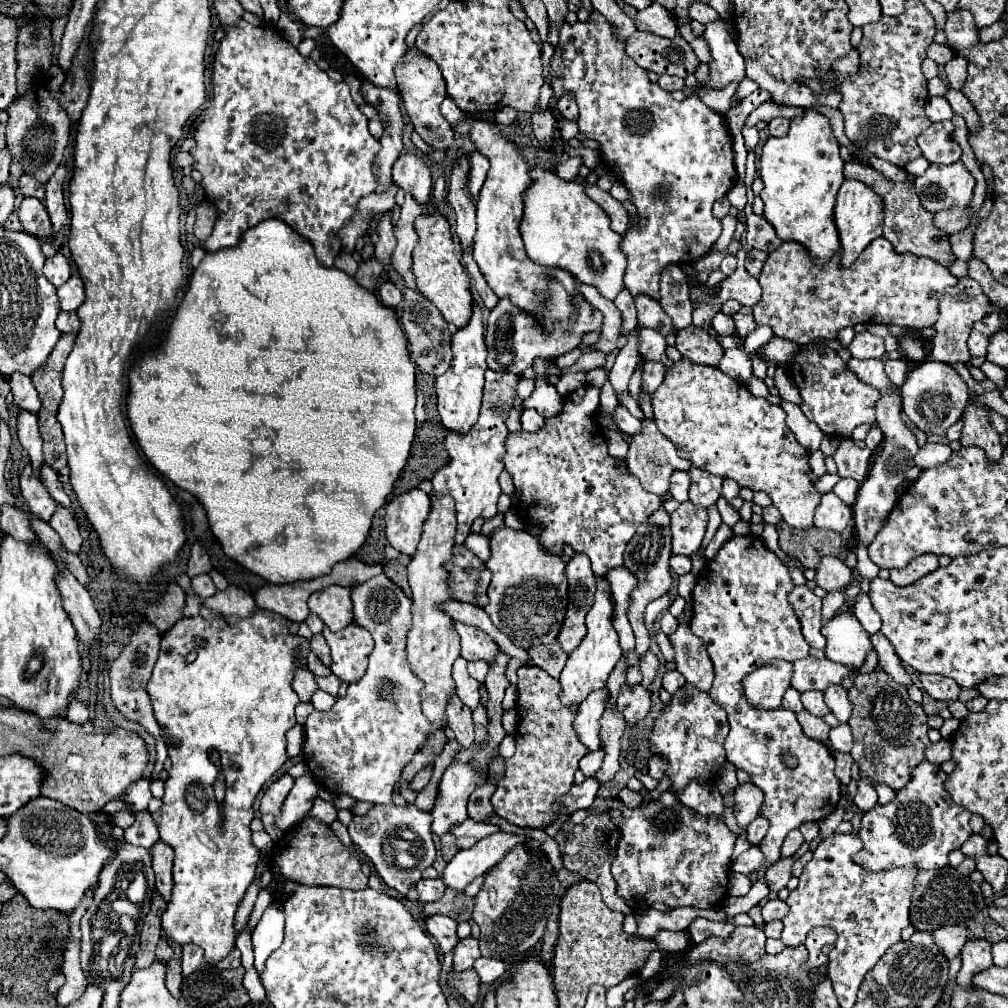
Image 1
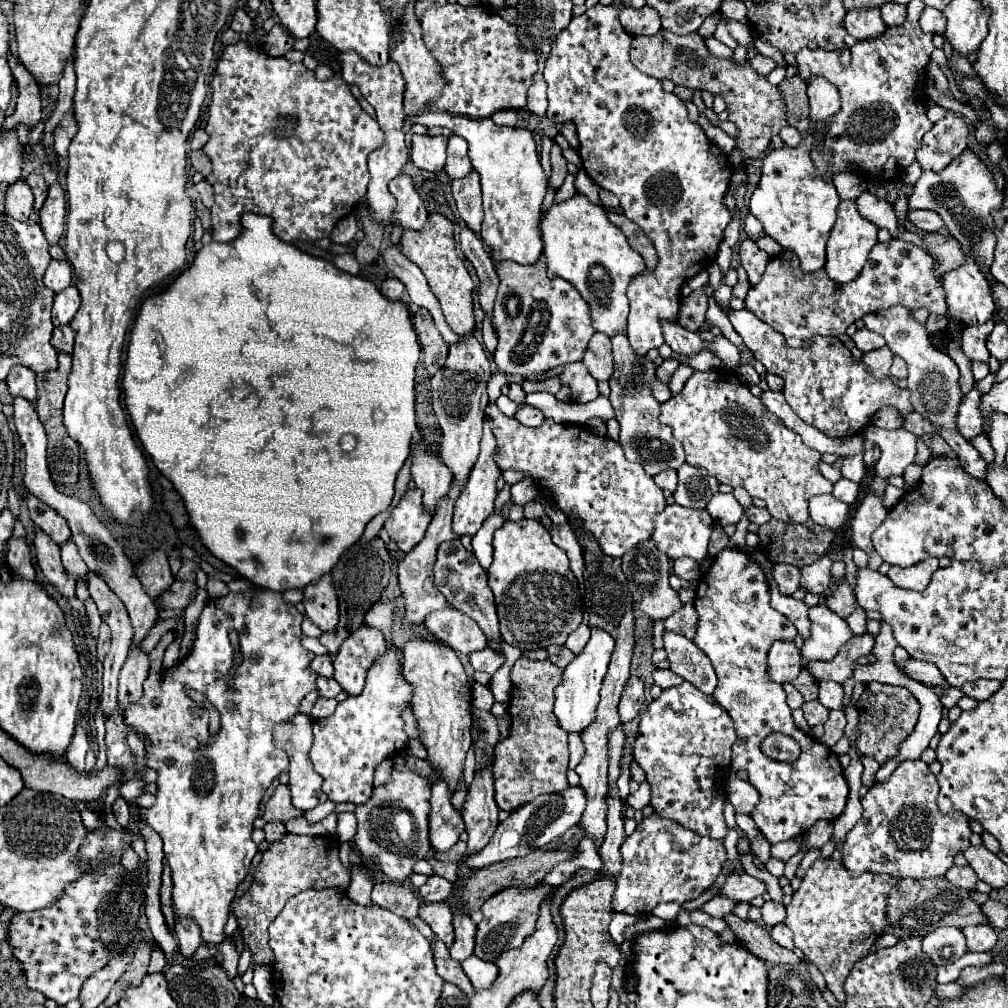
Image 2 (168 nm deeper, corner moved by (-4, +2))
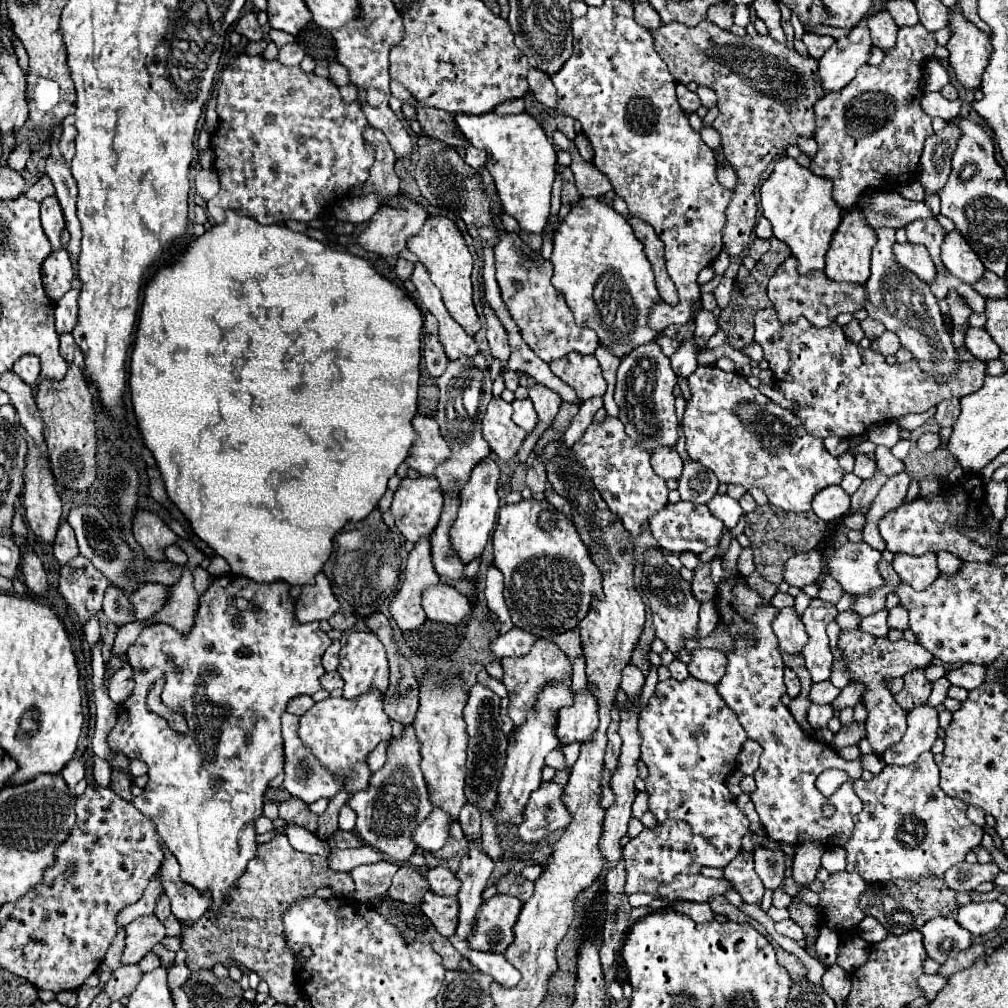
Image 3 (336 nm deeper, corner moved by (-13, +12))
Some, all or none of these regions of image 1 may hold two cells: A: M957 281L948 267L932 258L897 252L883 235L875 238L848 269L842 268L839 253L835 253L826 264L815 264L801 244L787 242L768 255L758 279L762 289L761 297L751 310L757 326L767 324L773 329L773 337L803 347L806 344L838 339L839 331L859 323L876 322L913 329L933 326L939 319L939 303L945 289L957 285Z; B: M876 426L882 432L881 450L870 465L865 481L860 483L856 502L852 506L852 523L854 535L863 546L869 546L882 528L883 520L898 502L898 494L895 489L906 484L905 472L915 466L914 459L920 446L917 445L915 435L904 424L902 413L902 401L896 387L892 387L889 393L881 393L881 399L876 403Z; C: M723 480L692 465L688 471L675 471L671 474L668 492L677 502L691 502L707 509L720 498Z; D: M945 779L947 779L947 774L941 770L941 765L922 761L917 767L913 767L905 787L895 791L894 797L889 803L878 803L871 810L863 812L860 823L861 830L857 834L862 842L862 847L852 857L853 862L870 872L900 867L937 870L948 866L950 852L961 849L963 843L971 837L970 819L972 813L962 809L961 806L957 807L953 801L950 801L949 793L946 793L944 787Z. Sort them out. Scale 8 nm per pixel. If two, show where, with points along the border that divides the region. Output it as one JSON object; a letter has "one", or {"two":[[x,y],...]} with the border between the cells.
{"A":"one","B":"one","C":{"two":[[688,471],[689,486],[688,501]]},"D":"one"}

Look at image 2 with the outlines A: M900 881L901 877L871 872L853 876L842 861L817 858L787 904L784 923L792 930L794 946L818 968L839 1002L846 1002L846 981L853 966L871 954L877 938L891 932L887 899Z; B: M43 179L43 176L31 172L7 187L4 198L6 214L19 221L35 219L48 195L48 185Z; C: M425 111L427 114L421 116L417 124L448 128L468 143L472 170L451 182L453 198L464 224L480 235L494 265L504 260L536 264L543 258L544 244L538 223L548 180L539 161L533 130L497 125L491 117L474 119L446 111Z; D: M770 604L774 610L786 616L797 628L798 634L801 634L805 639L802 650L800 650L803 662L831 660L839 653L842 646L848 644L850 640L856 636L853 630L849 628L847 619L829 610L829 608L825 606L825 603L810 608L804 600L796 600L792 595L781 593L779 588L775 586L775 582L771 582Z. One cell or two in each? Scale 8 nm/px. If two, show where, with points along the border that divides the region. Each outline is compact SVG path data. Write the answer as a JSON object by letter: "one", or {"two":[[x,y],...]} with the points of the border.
{"A":"one","B":{"two":[[24,178],[32,192],[34,198],[33,207],[37,211]]},"C":{"two":[[472,170],[477,172],[481,188],[483,217],[480,234]]},"D":{"two":[[810,608],[808,610],[809,633],[805,639]]}}

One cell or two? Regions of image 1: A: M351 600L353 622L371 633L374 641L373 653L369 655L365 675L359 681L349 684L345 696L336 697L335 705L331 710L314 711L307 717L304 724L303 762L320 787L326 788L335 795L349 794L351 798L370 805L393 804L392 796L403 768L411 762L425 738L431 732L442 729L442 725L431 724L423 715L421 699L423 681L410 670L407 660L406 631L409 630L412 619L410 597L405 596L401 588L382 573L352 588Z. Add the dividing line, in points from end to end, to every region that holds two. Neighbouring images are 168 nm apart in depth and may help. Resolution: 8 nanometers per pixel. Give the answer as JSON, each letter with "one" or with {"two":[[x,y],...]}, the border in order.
{"A":"one"}

